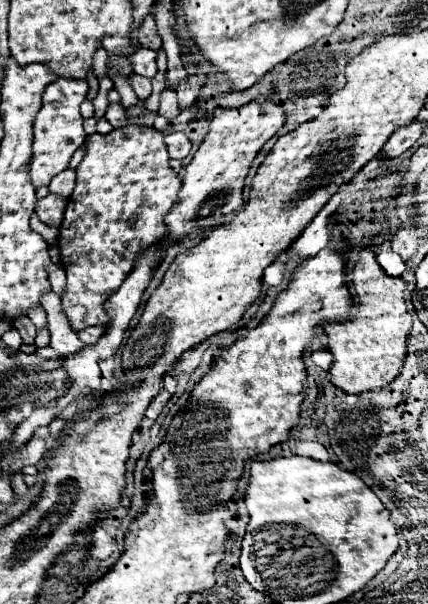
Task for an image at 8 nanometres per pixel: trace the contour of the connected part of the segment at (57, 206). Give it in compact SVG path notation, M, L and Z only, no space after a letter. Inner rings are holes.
M49 194L49 196L45 196L43 200L37 202L35 212L37 212L37 216L39 216L39 220L43 224L53 226L53 228L59 228L61 226L61 220L63 220L65 206L67 206L67 200L63 196Z

